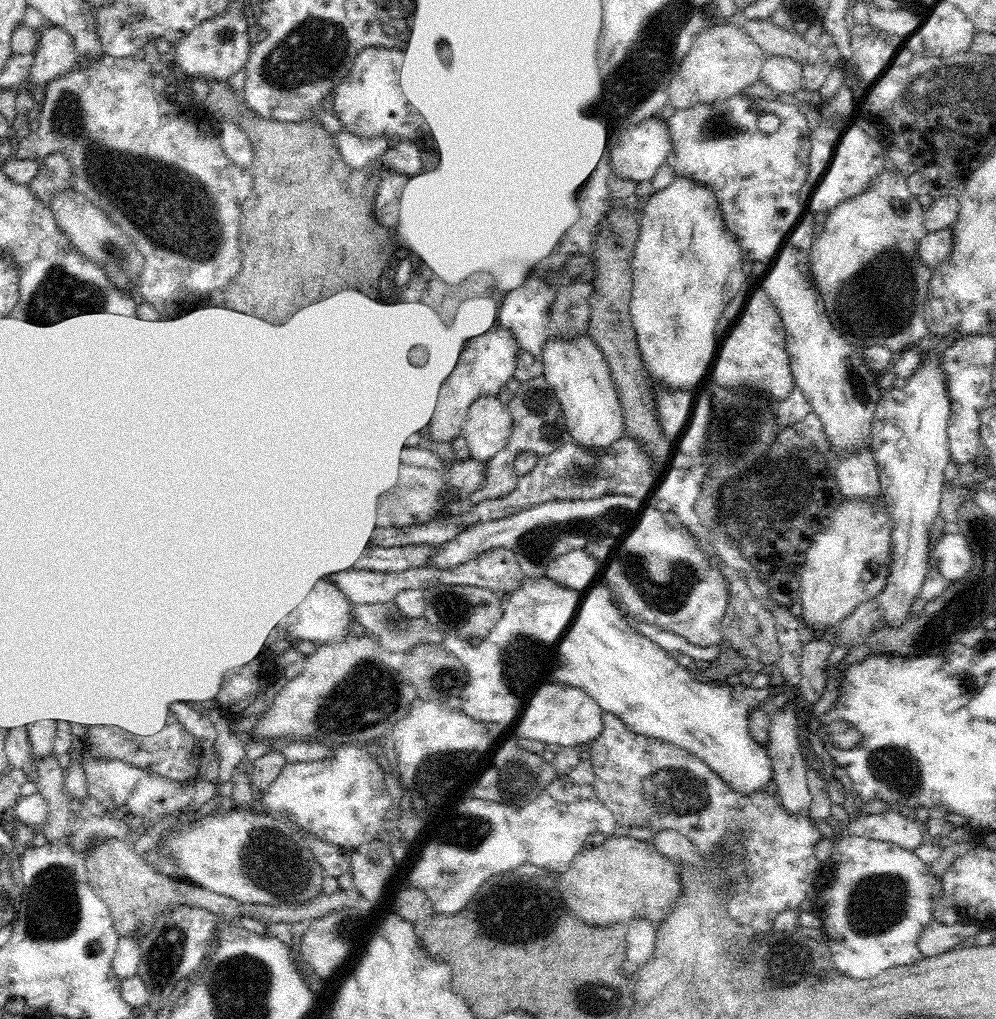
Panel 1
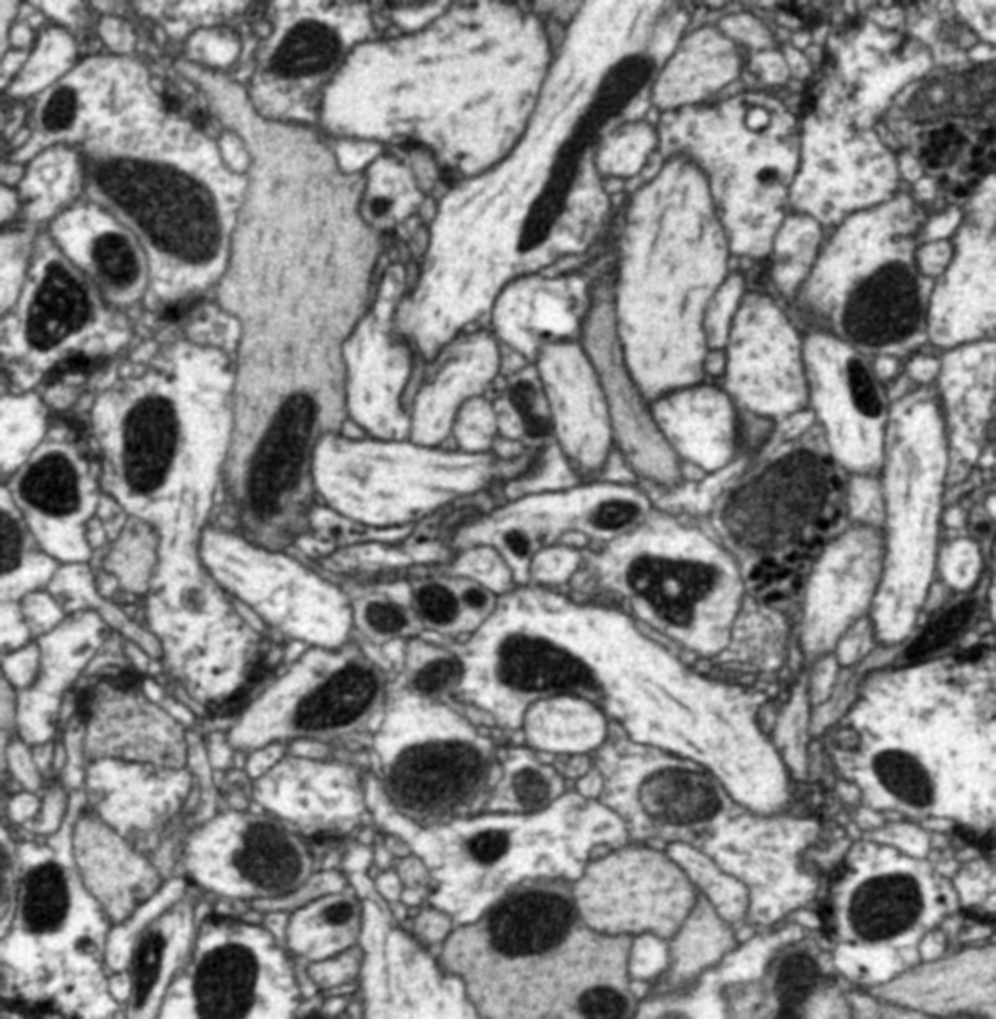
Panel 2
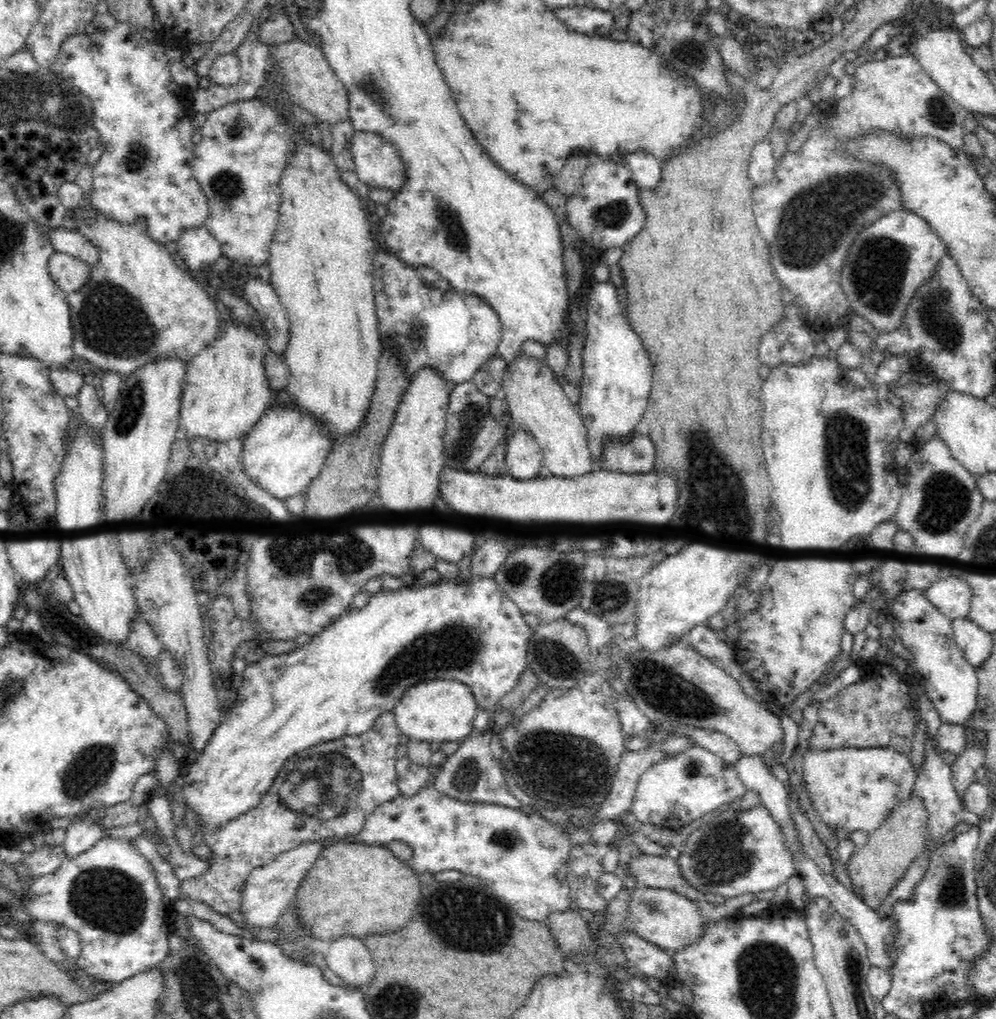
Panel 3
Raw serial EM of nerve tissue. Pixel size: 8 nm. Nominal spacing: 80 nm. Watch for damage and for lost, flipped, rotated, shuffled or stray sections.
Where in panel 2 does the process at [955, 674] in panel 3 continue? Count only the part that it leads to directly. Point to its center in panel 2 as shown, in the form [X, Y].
[63, 654]

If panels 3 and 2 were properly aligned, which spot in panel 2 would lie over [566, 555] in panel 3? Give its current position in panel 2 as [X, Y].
[430, 582]

